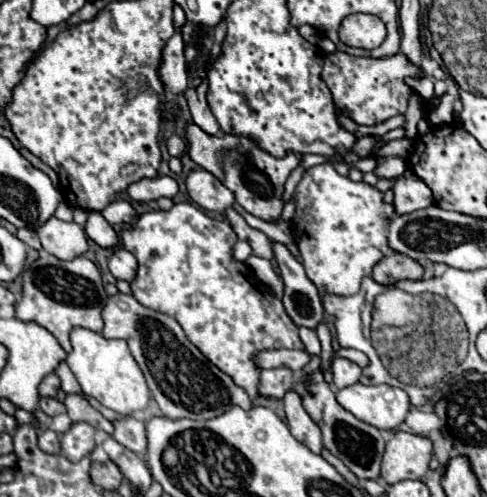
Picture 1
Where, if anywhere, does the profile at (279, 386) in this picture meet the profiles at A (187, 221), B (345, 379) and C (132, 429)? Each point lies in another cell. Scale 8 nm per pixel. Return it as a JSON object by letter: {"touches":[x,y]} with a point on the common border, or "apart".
{"A":{"touches":[257,385]},"B":"apart","C":"apart"}

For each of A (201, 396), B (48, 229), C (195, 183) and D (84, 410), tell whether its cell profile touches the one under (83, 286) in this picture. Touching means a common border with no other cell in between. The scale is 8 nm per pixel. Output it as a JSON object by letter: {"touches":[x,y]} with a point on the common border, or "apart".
{"A":{"touches":[101,315]},"B":{"touches":[60,258]},"C":"apart","D":"apart"}

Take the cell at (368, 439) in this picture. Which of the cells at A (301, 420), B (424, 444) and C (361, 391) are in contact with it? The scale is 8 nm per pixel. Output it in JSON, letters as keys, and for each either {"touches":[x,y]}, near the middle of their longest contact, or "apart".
{"A":{"touches":[309,416]},"B":{"touches":[382,458]},"C":{"touches":[355,416]}}

